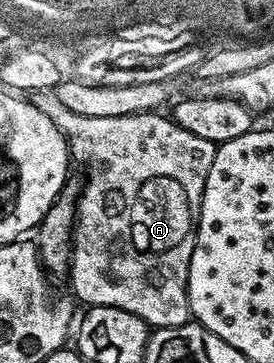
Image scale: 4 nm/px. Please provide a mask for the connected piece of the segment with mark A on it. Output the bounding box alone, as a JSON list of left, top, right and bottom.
[29,91,217,328]

